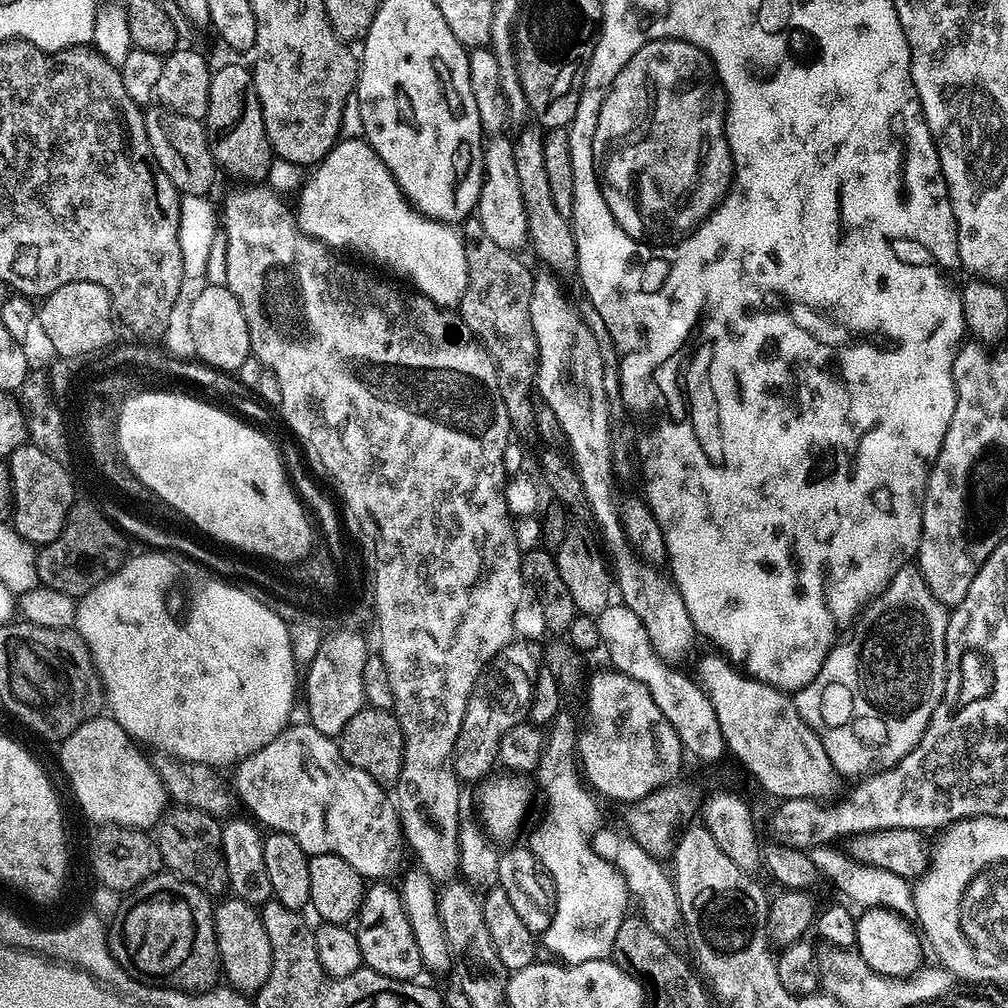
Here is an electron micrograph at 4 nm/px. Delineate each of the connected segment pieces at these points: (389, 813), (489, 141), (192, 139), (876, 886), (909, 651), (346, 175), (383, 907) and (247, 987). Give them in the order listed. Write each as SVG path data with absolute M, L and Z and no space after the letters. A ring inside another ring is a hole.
M295 724L235 765L234 792L239 803L241 800L265 829L290 834L309 856L334 854L350 862L360 876L387 877L384 875L396 864L400 844L402 848L400 814L393 797L366 770L350 766L333 737L323 736L313 724Z
M492 134L484 141L484 181L476 203L475 215L480 217L482 230L498 242L498 246L520 250L527 243L528 215L524 209L522 186L518 186L518 169L514 166L513 137L508 134Z
M152 106L144 112L146 138L150 138L150 150L154 150L154 158L158 166L162 166L162 174L170 178L177 192L188 196L208 196L212 183L216 180L218 165L212 157L210 133L201 121L186 118L186 114L178 114L163 106Z
M816 846L811 849L810 857L821 877L826 876L845 896L843 899L849 903L854 902L858 908L884 908L890 909L903 916L905 919L916 918L915 891L911 883L890 870L881 870L877 867L866 866L852 859L847 851L836 846ZM852 901L852 902L851 902Z
M905 566L899 568L884 587L884 591L873 596L863 608L860 609L858 615L851 621L848 633L845 631L843 635L837 639L836 643L828 651L820 669L818 670L812 681L806 687L799 689L795 693L794 703L798 714L805 720L808 725L816 731L818 738L822 742L822 746L826 750L826 754L830 758L833 769L837 773L840 772L844 776L852 776L851 778L862 778L867 774L879 772L882 768L892 768L906 754L910 754L910 750L914 750L914 746L922 738L922 734L926 730L926 726L930 722L930 718L934 714L934 710L938 706L938 702L944 697L944 643L946 642L946 626L948 625L949 609L945 605L938 602L938 598L934 598L934 594L930 590L930 586L926 586L924 575L920 573L919 567Z
M344 138L333 146L324 159L307 173L306 179L295 197L294 217L297 227L311 240L326 244L333 250L345 248L404 280L413 284L415 291L425 296L437 307L452 310L459 305L462 294L466 294L466 250L461 233L451 224L431 220L412 204L390 174L390 170L378 158L378 154L363 138Z
M372 882L365 887L364 897L360 902L360 909L354 917L354 931L358 938L358 950L362 950L363 967L374 970L378 974L386 974L395 980L415 981L422 972L424 963L422 954L418 954L418 942L414 942L414 930L410 930L410 918L406 918L406 910L400 901L400 893L388 882Z
M227 898L212 909L212 921L216 923L216 941L222 965L222 976L237 992L255 994L270 974L272 951L266 926L262 926L259 911L244 900Z

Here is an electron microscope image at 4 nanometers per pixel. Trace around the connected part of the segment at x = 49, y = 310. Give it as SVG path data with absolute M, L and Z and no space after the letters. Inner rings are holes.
M70 282L70 286L58 286L58 290L43 297L39 304L38 319L57 357L87 358L92 355L91 348L100 347L109 340L109 319L114 313L110 298L102 286L94 286L94 282Z

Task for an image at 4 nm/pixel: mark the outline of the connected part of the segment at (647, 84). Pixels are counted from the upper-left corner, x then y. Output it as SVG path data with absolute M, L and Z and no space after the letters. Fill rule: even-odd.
M674 38L651 40L638 50L638 54L634 54L634 58L630 58L630 62L626 62L626 66L622 66L622 70L618 70L618 78L614 78L598 110L598 130L594 130L594 154L602 181L600 189L618 226L624 225L622 206L630 206L634 200L652 200L652 220L656 220L656 234L652 234L650 226L640 226L636 240L653 246L672 246L684 237L691 236L712 215L717 204L732 187L732 155L724 129L724 117L727 114L728 98L724 95L724 87L720 85L716 67L706 52L690 42ZM716 144L718 154L714 150L710 152L714 158L708 158L708 148ZM694 164L706 164L702 168L710 168L710 182L698 184L700 168ZM662 196L666 200L666 230L660 234Z

